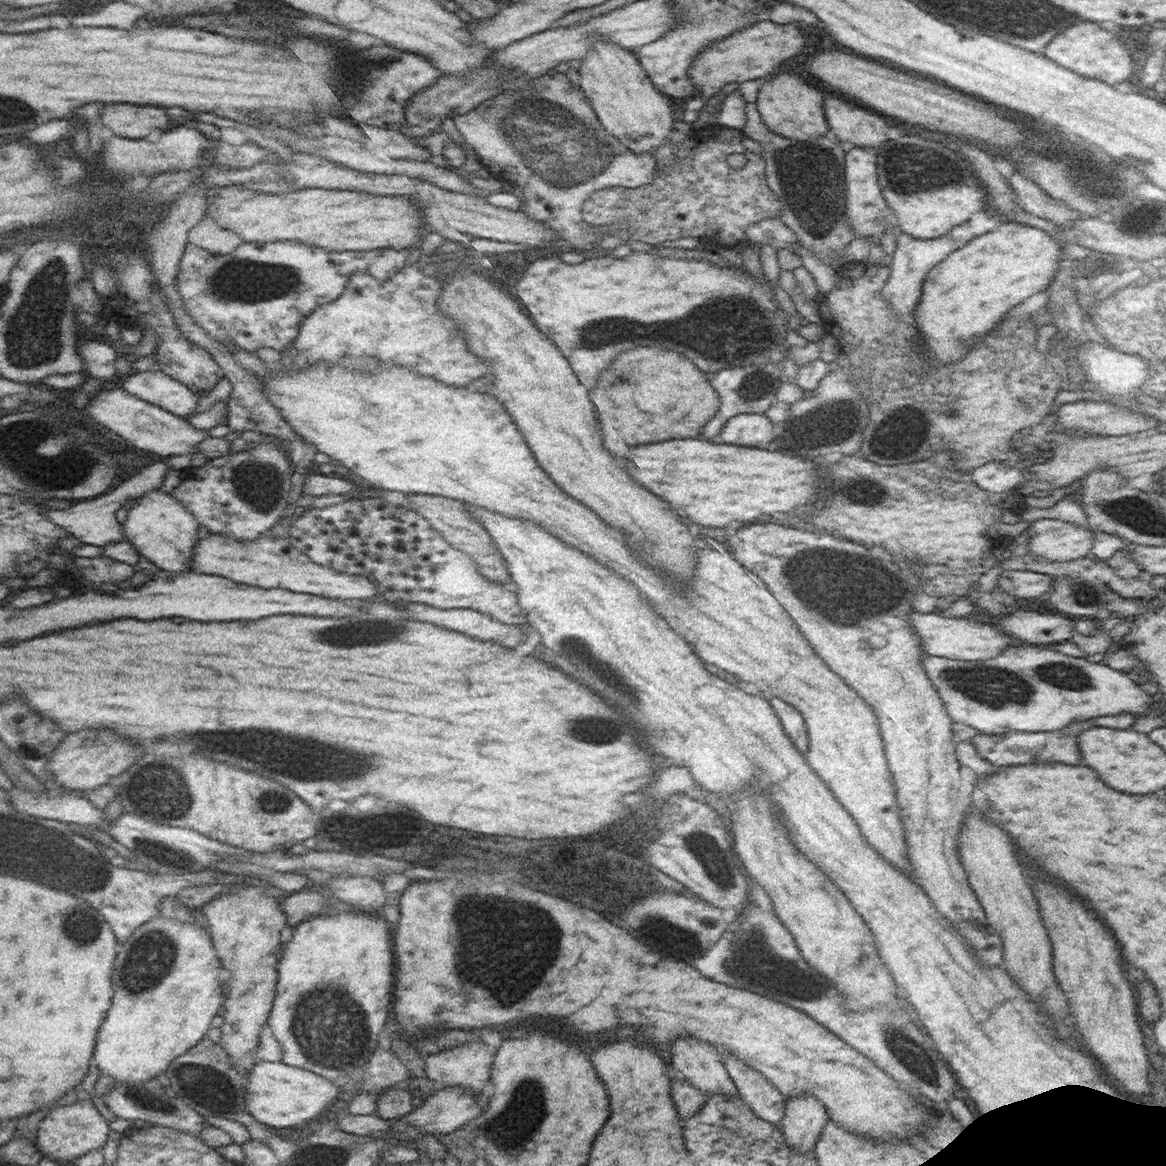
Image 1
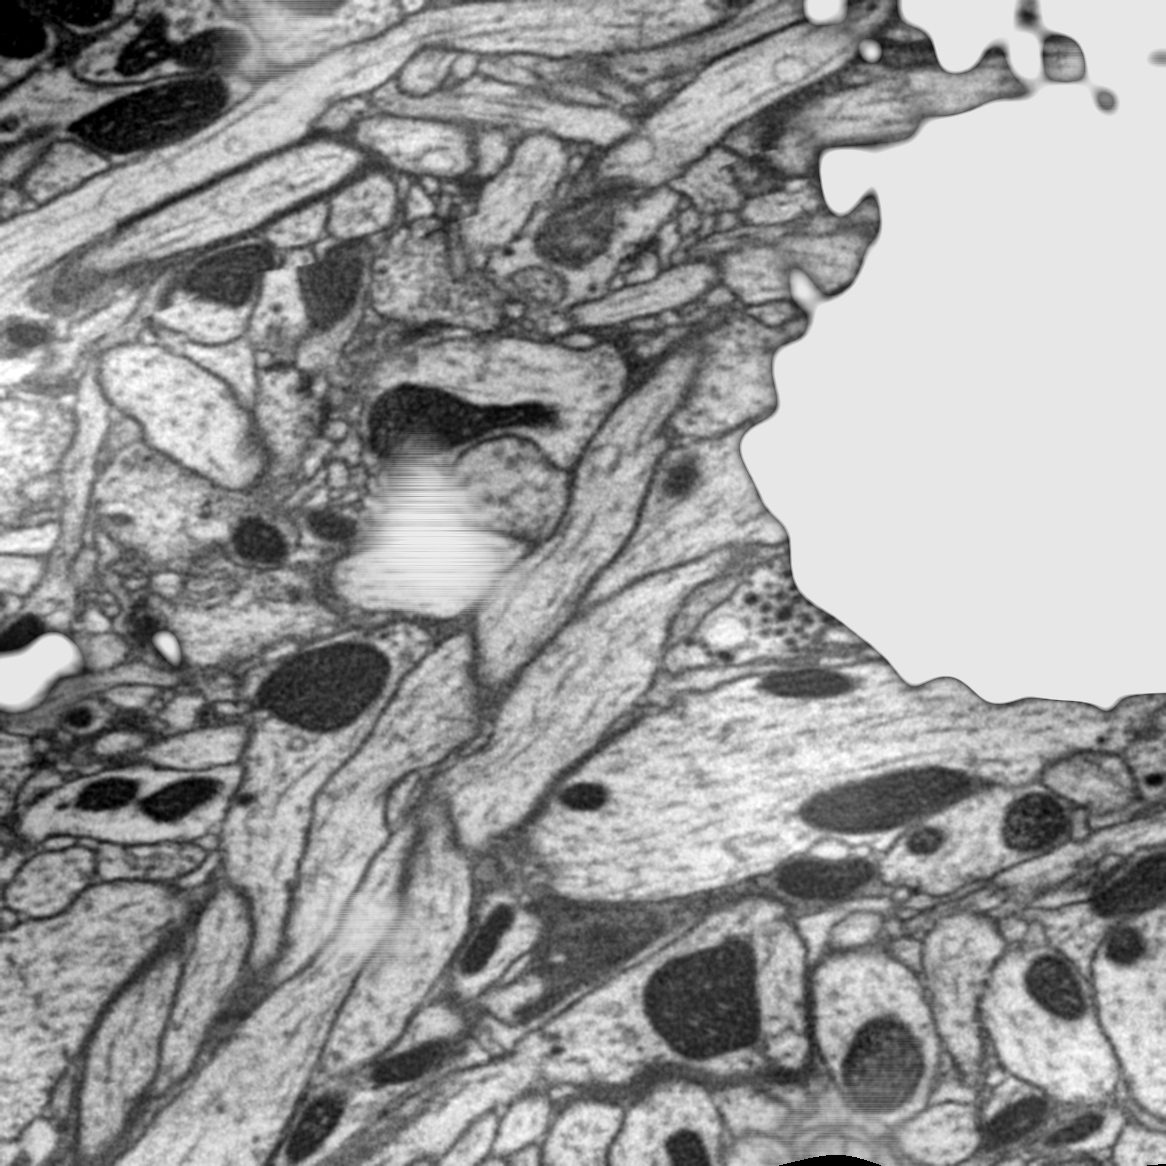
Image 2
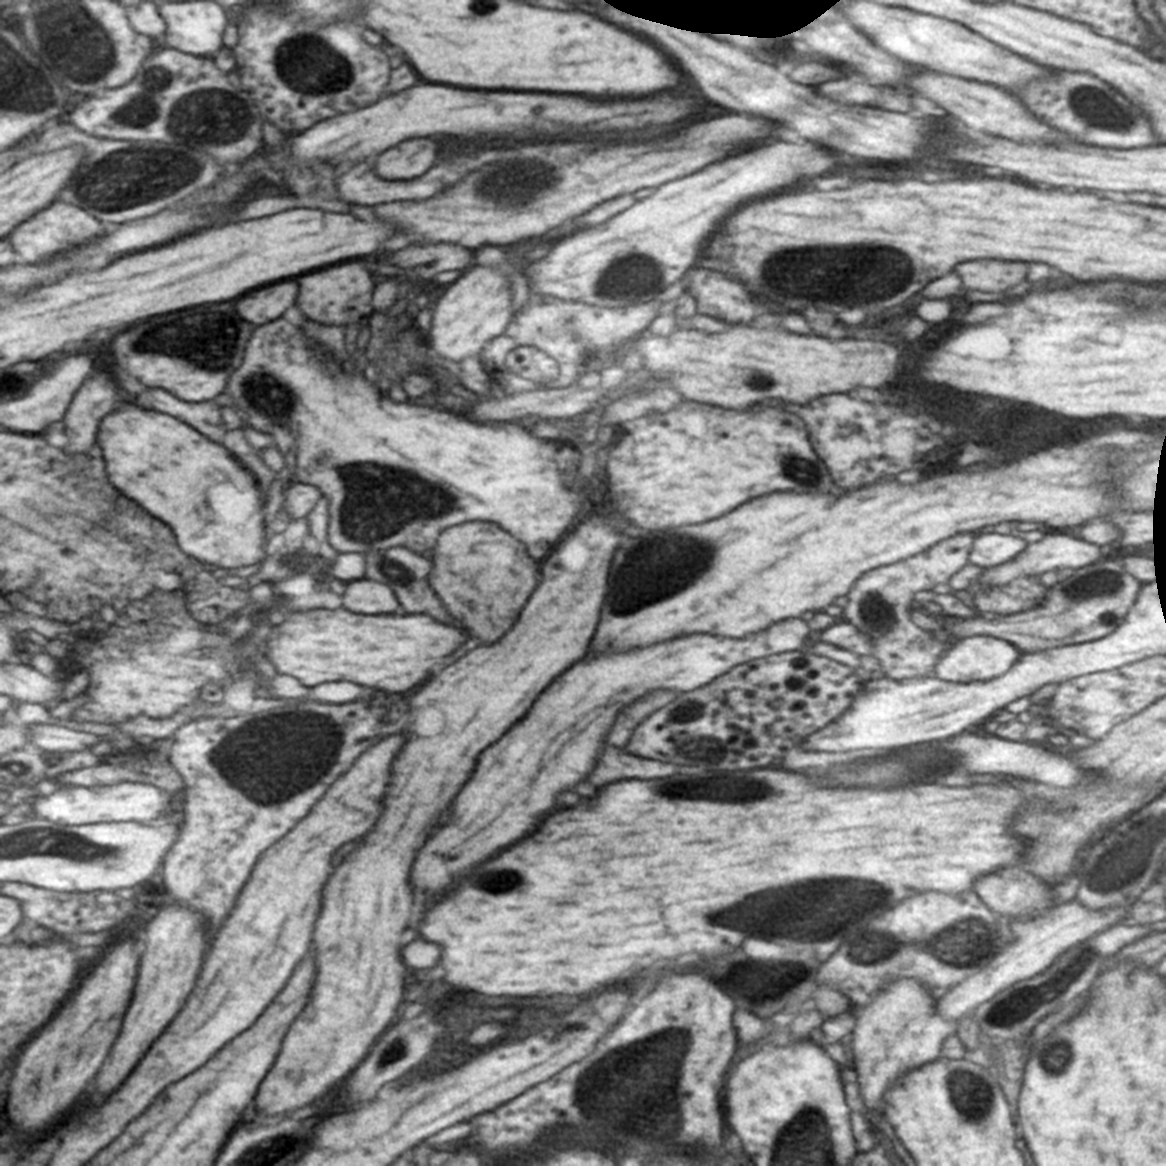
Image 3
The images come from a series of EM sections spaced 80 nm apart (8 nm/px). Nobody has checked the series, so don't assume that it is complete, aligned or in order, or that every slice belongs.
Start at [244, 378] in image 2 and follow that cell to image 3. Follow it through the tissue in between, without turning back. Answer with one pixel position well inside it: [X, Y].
[205, 417]

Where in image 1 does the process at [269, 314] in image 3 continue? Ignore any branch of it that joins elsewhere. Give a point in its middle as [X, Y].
[852, 126]

